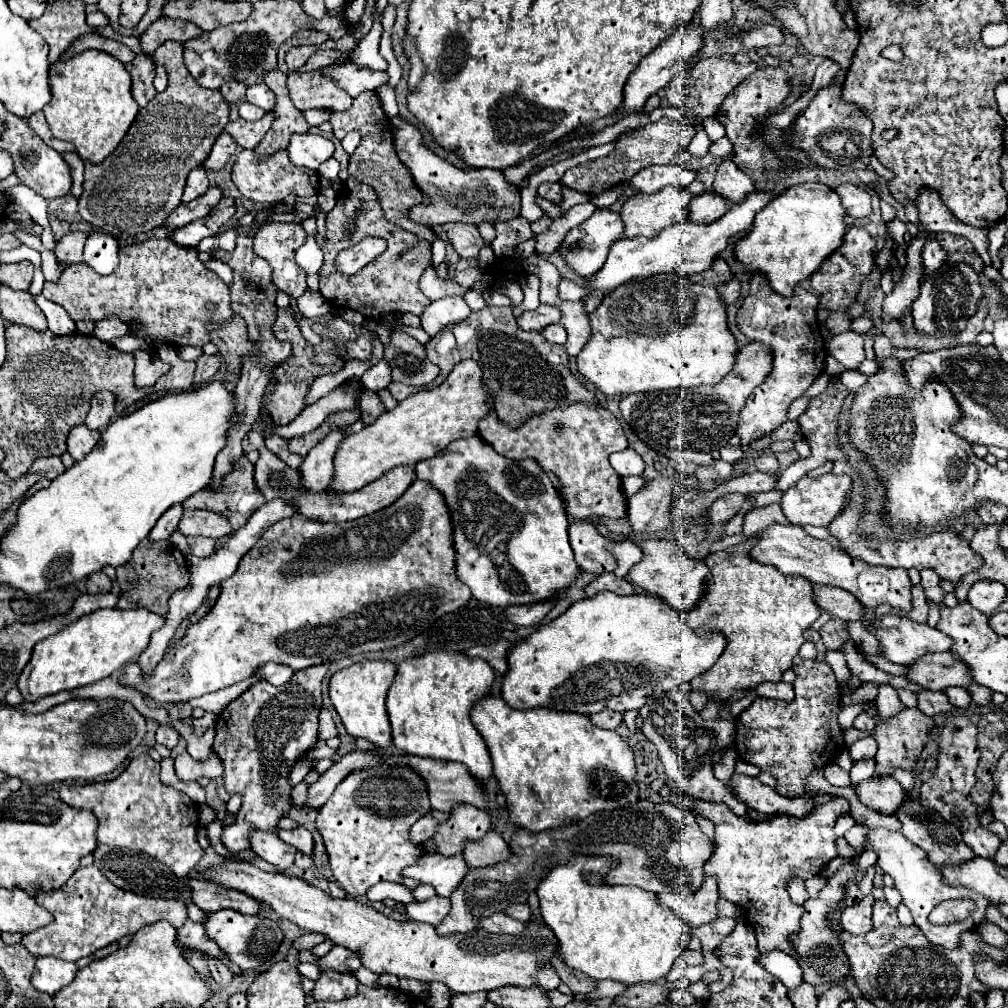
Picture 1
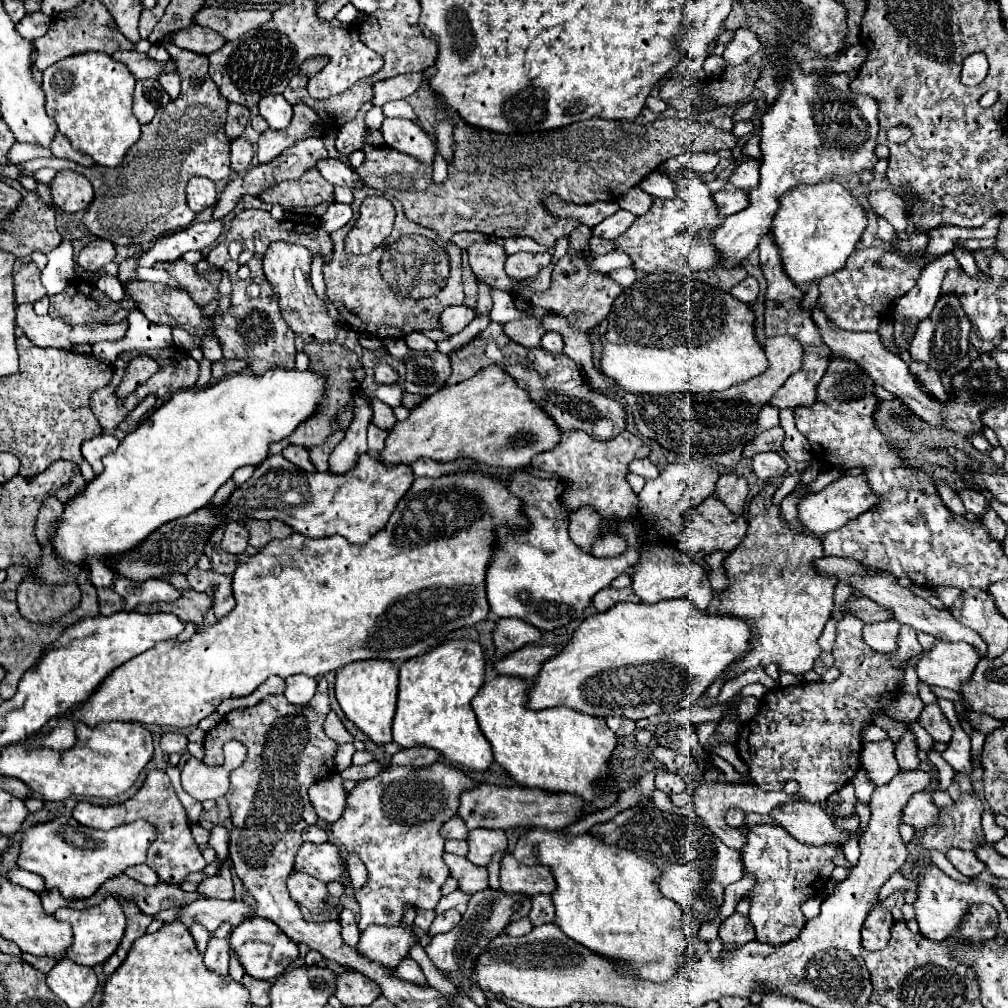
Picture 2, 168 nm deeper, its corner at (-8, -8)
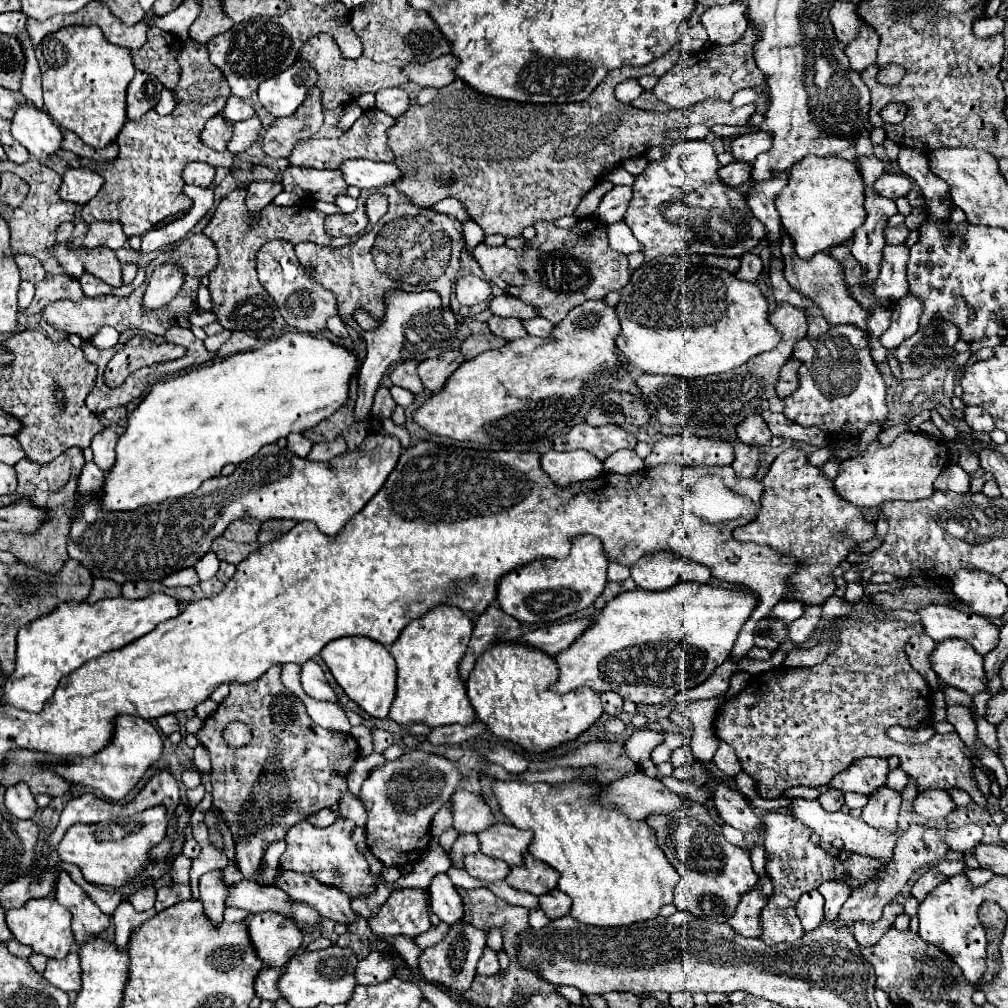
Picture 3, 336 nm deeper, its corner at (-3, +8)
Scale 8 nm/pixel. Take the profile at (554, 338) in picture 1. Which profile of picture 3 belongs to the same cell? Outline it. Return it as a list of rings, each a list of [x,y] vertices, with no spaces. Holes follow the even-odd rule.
[[[539,316],[529,318],[529,320],[523,320],[521,324],[523,324],[523,328],[525,328],[531,336],[549,336],[551,330],[553,330],[553,324],[551,324],[549,320],[539,318]]]

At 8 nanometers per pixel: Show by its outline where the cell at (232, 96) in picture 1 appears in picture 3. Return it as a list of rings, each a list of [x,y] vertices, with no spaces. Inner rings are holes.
[[[217,114],[205,124],[205,128],[201,132],[201,140],[203,140],[203,144],[207,144],[207,148],[223,152],[223,150],[227,150],[227,144],[231,140],[231,128],[233,128],[233,124],[225,122],[223,116]]]

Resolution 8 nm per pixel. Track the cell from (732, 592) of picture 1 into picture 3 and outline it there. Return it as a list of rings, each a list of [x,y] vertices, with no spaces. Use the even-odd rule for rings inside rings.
[[[787,448],[781,452],[763,478],[763,484],[765,490],[757,520],[747,526],[739,526],[735,530],[735,538],[739,542],[765,544],[799,558],[803,568],[789,578],[791,588],[795,588],[789,592],[789,596],[805,602],[807,606],[823,604],[837,588],[833,582],[833,572],[849,556],[849,552],[857,548],[857,544],[875,538],[875,526],[873,522],[865,520],[859,506],[841,500],[833,488],[833,482],[825,478],[817,466],[809,464],[809,458],[799,448]],[[837,532],[845,532],[845,538],[837,540]]]

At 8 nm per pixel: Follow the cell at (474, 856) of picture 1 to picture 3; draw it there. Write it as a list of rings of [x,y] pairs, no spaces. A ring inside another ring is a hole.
[[[525,854],[523,866],[513,866],[511,874],[505,880],[515,890],[529,892],[533,896],[543,896],[557,888],[559,872],[549,864],[543,864],[541,860],[533,858],[531,854]]]

